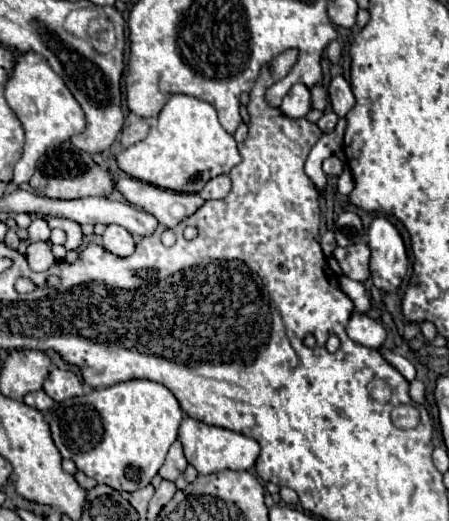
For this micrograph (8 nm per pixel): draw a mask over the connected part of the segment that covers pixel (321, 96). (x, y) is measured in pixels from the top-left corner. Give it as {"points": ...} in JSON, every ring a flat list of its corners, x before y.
{"points":[[316,85,311,89,312,108,324,111,328,104,326,89,321,85]]}

